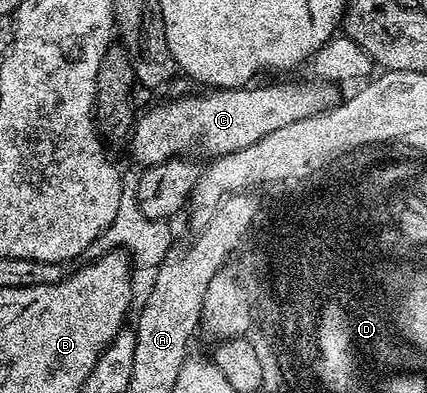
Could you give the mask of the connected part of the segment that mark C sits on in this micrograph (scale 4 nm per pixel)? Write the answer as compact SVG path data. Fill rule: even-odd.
M303 80L282 86L256 86L251 88L237 88L234 90L217 90L204 94L192 94L189 98L176 98L173 102L164 102L161 106L153 105L145 109L144 114L135 119L130 135L132 158L141 162L141 167L157 166L163 162L170 162L177 156L188 156L191 150L205 150L209 156L219 156L236 153L263 137L270 135L278 128L286 128L286 124L294 124L303 118L315 114L322 114L339 106L342 101L341 88L337 83L327 80Z

